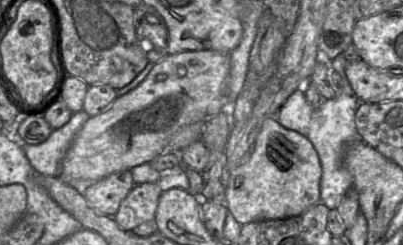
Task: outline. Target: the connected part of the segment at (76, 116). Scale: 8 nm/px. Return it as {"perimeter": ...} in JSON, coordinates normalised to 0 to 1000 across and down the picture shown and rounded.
{"perimeter":[[[203,445],[181,461],[176,486],[159,514],[132,531],[107,584],[55,588],[60,629],[92,710],[146,722],[154,661],[184,563],[223,478]]]}

